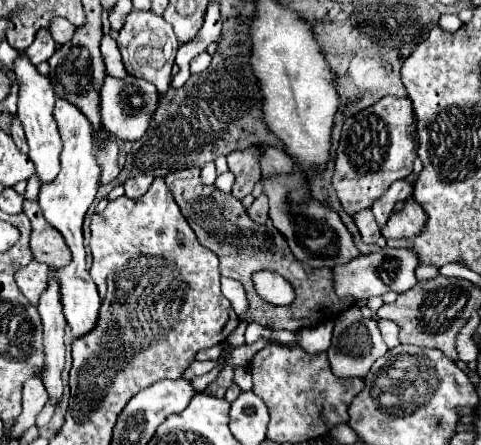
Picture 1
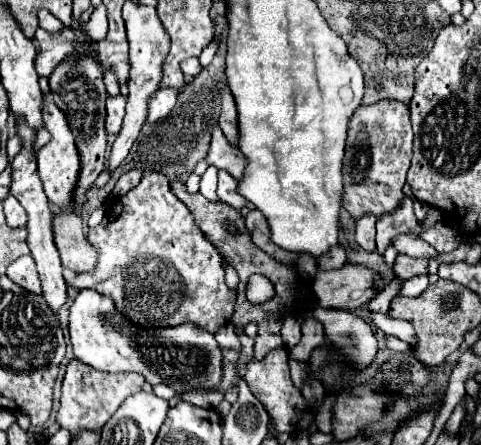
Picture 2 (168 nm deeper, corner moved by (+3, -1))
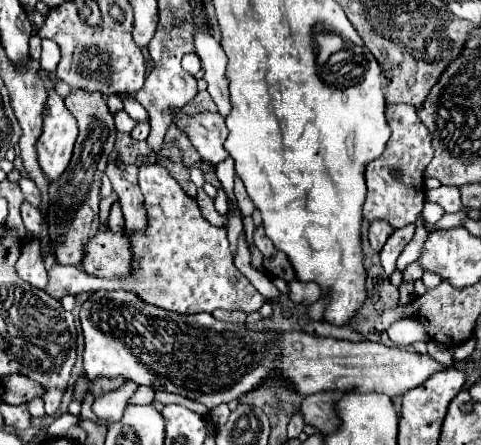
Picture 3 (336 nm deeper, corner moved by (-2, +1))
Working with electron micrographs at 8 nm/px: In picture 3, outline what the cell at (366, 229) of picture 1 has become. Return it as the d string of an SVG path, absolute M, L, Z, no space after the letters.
M381 219L373 221L371 227L369 227L369 241L371 241L371 247L373 247L375 251L379 251L379 249L385 245L385 241L389 239L389 235L391 235L393 231L395 231L395 229L393 229L387 221L381 221Z

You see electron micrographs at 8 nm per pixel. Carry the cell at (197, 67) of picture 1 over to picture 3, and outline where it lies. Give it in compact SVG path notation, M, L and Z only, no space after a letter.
M195 53L185 55L185 57L183 57L183 69L189 71L191 75L197 75L199 69L201 69L201 61L199 61L199 57L197 57Z

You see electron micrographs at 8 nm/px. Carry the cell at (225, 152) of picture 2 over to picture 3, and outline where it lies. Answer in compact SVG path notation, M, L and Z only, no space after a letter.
M173 109L175 127L189 137L201 159L211 163L221 163L225 153L225 119L219 113L197 113L187 115L181 109Z

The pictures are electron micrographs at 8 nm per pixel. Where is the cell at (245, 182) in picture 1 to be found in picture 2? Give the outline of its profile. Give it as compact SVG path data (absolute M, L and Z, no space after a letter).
M226 171L218 173L218 197L220 201L232 205L234 209L242 209L246 205L246 199L236 191L236 179L232 179L232 175L228 175Z

